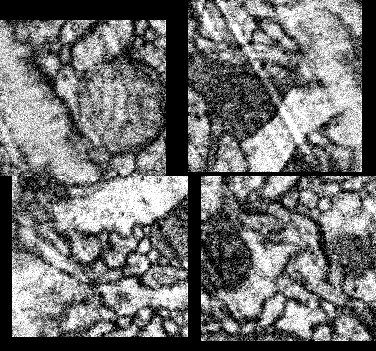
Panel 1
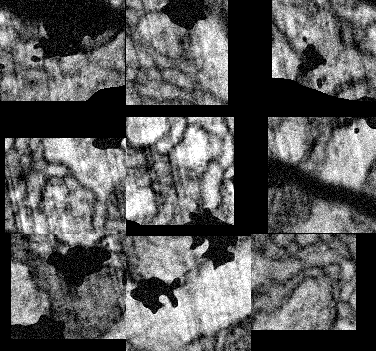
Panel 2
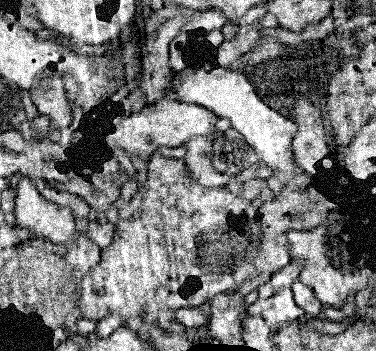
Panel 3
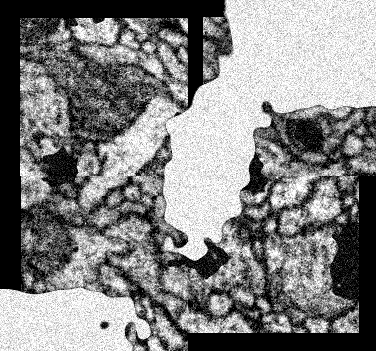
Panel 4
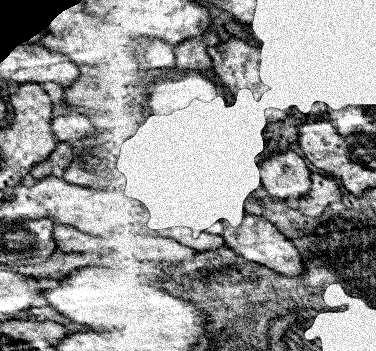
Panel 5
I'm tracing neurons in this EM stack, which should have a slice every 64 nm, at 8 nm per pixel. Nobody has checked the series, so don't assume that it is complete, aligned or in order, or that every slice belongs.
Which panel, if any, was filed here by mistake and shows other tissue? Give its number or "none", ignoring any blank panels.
5

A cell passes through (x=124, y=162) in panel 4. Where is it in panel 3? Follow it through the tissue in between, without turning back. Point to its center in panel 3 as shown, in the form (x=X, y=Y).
(x=227, y=92)

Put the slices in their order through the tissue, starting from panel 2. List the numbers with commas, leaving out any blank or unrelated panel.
2, 4, 1, 3

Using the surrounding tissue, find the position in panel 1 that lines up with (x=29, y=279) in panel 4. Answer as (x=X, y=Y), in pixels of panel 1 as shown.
(x=210, y=296)

